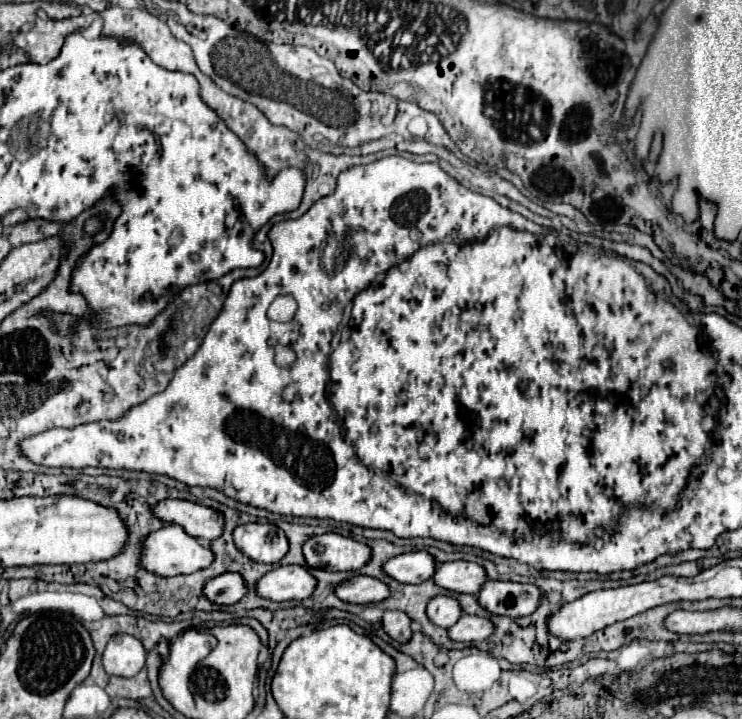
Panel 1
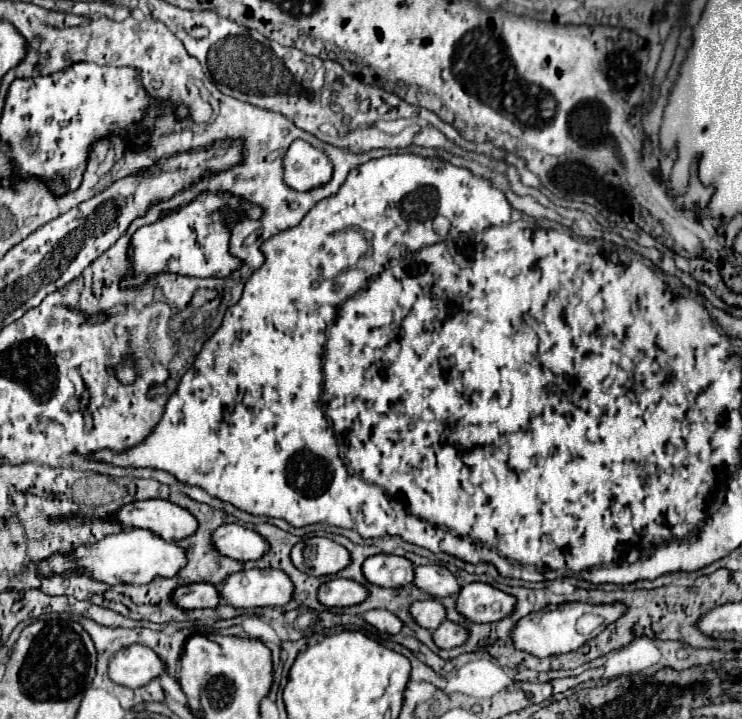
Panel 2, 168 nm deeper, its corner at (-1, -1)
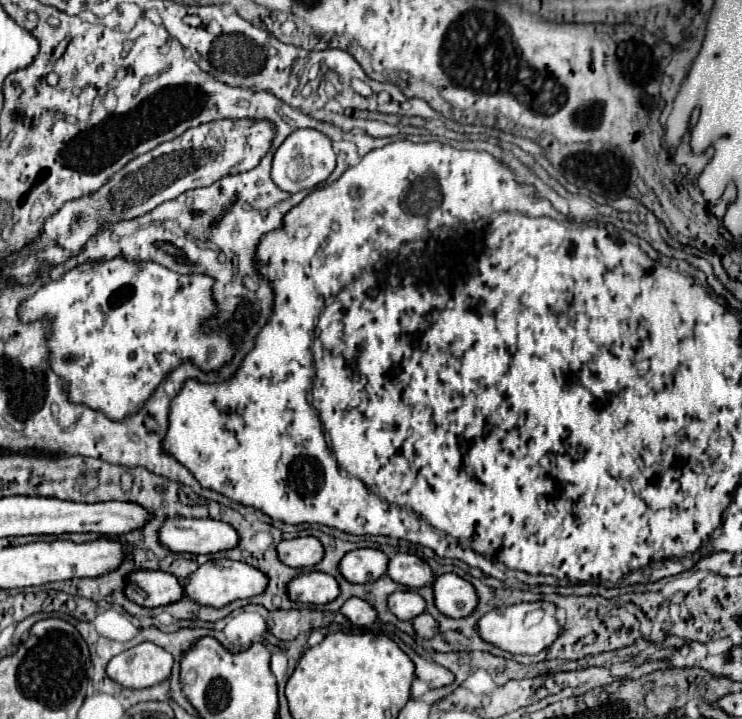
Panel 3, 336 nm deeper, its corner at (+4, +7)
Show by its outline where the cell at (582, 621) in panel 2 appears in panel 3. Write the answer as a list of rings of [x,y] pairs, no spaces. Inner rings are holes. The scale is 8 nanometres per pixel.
[[[522,602],[514,606],[500,606],[484,614],[478,622],[478,632],[490,644],[508,650],[512,654],[538,654],[558,640],[564,626],[556,618],[556,606],[552,602]]]

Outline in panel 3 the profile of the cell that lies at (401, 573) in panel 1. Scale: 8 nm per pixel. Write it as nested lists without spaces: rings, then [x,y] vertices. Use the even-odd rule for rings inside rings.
[[[360,548],[352,550],[342,558],[340,572],[346,580],[354,584],[374,582],[386,574],[390,558],[378,548]]]

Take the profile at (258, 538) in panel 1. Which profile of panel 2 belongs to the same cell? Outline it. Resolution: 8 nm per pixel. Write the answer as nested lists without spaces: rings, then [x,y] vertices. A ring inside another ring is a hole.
[[[241,524],[219,526],[211,534],[211,544],[221,556],[227,556],[239,562],[259,560],[269,550],[269,544],[257,532]]]

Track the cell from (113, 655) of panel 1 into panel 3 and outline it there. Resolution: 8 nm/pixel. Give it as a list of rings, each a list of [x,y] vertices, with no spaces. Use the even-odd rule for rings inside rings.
[[[142,642],[108,662],[108,676],[126,688],[148,688],[170,676],[172,654],[154,642]]]

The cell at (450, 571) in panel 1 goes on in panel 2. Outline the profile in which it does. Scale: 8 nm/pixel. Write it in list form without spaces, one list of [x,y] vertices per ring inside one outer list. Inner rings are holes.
[[[427,564],[427,566],[415,566],[415,578],[413,584],[435,598],[443,596],[455,596],[459,592],[457,578],[441,564]]]

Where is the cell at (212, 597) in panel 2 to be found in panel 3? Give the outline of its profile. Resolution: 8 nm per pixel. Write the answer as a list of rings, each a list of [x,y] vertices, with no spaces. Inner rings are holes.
[[[140,570],[128,576],[126,596],[146,608],[158,608],[182,600],[184,586],[176,576],[170,576],[168,572]]]

